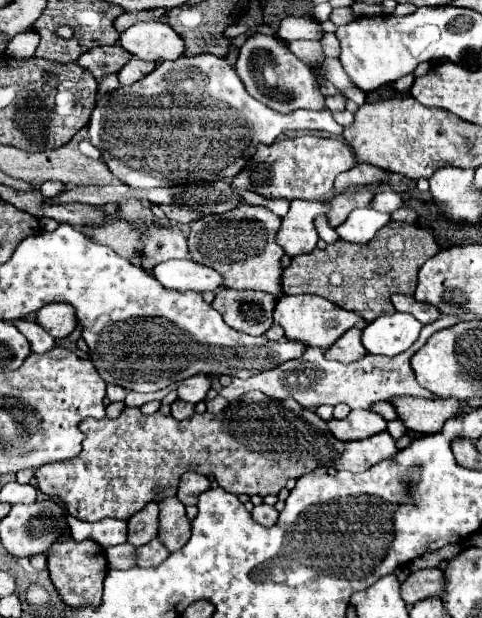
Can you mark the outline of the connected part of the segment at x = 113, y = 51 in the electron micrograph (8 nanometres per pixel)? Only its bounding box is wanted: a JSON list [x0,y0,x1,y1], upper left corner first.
[78,45,132,79]

